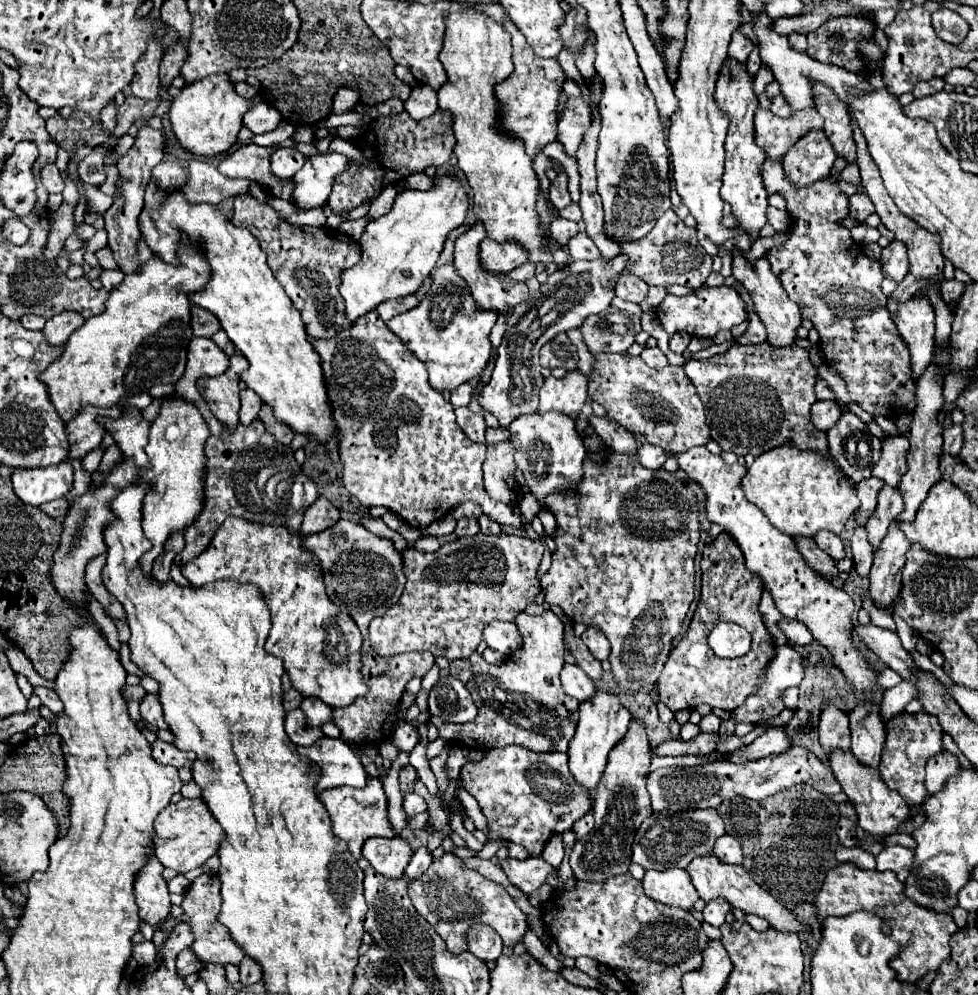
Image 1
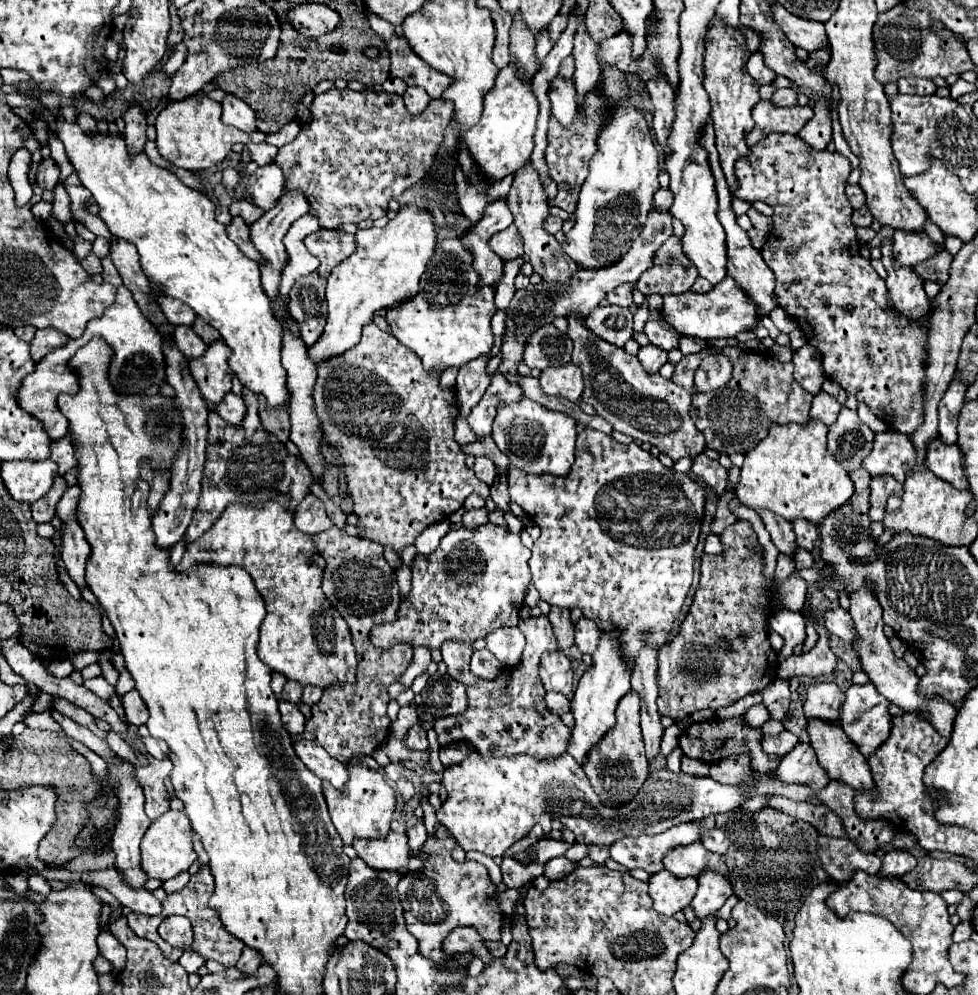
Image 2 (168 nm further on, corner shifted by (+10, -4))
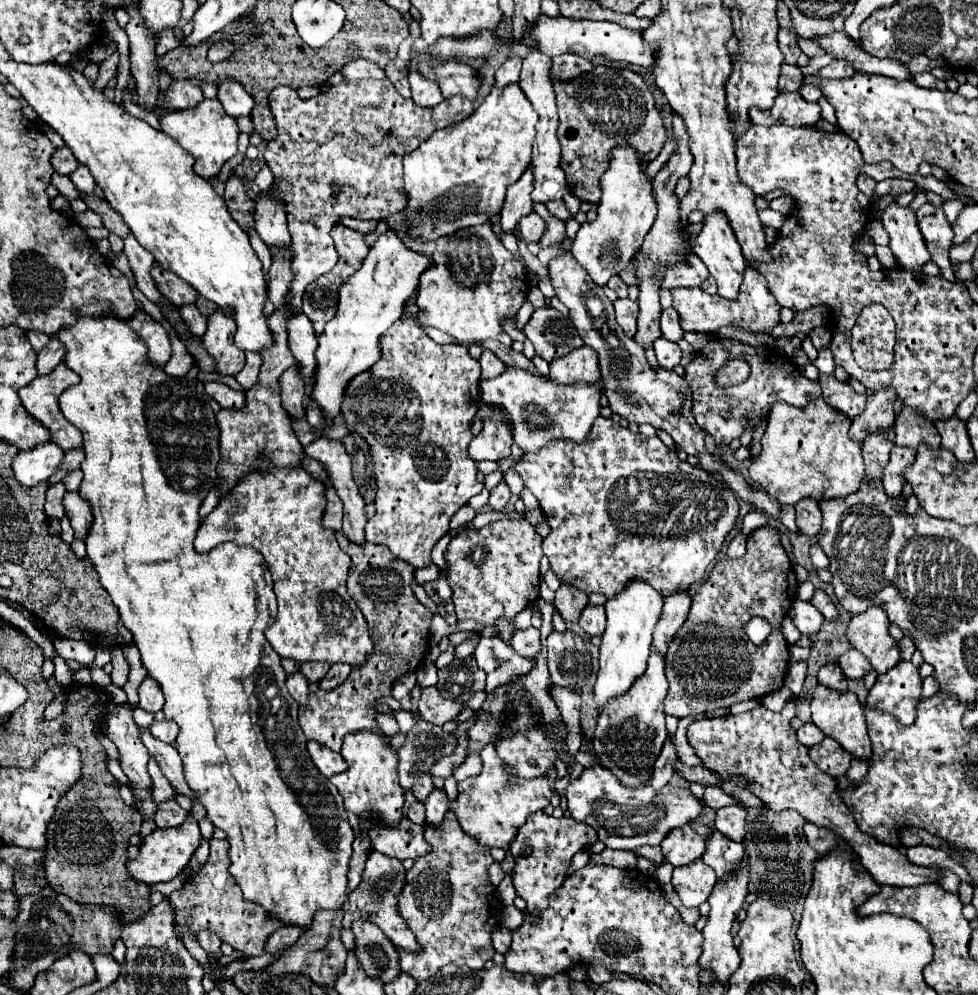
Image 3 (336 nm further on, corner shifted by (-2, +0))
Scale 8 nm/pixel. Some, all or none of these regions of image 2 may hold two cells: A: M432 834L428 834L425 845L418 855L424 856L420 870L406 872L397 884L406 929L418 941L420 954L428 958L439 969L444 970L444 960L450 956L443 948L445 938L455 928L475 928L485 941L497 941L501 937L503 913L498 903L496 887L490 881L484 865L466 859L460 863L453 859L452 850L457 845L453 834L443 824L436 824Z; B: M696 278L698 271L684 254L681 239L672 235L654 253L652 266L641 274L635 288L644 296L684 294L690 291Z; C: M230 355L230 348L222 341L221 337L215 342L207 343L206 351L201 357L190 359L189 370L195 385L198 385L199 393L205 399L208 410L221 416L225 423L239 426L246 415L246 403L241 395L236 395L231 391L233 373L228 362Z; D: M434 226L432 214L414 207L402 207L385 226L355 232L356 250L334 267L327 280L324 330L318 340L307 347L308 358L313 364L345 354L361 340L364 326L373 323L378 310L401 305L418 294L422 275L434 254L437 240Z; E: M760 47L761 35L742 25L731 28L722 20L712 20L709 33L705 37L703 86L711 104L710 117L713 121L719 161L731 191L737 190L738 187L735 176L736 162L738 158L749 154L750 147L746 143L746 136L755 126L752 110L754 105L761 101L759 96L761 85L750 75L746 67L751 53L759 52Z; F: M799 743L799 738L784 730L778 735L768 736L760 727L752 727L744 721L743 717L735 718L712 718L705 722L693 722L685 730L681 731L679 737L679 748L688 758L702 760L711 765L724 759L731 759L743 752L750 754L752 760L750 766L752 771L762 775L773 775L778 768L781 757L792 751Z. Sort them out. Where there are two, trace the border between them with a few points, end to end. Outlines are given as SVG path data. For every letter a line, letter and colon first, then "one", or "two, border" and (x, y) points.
A: one
B: one
C: two, border (231, 391), (216, 404), (205, 401)
D: one
E: two, border (739, 26), (741, 34), (745, 38), (746, 47), (751, 52)
F: two, border (765, 735), (760, 740), (761, 747), (767, 753), (780, 757)

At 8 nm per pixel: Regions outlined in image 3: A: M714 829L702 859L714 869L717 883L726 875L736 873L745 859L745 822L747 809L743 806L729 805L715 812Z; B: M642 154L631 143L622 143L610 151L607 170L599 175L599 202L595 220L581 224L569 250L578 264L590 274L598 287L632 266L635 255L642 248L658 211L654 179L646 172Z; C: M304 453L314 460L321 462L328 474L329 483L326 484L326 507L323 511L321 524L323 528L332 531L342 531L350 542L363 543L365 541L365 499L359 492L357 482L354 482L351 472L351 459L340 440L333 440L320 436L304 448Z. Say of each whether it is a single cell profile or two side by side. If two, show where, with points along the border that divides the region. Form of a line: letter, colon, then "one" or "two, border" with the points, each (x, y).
A: two, border (714, 827), (719, 833), (730, 840), (742, 843)
B: one
C: two, border (330, 482), (342, 504), (341, 530)

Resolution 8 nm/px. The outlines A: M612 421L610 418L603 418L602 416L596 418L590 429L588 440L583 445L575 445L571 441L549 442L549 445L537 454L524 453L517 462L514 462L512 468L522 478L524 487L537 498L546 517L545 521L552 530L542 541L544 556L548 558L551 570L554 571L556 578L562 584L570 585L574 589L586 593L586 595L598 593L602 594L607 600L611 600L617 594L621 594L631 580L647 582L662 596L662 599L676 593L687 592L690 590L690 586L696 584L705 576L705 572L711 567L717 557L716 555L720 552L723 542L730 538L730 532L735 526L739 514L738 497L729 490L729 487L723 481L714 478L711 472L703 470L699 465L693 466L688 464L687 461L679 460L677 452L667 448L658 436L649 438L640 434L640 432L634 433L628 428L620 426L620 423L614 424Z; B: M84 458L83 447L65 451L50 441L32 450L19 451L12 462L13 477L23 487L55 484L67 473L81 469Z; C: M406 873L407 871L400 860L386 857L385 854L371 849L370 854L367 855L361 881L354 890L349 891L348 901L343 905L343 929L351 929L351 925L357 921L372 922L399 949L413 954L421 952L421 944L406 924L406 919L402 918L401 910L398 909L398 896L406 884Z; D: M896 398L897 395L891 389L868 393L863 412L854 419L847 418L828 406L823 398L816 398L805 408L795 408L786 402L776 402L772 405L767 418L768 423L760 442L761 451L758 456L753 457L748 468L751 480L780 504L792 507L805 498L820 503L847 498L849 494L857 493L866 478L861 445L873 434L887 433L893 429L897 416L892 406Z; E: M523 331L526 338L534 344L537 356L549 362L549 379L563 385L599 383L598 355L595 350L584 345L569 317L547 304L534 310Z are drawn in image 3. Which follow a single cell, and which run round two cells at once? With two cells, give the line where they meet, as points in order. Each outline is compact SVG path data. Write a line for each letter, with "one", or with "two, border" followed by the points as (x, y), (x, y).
A: one
B: two, border (65, 451), (58, 472), (48, 480), (49, 482)
C: one
D: two, border (851, 419), (848, 435), (860, 445)
E: two, border (584, 346), (572, 349), (568, 353), (556, 357), (549, 362)

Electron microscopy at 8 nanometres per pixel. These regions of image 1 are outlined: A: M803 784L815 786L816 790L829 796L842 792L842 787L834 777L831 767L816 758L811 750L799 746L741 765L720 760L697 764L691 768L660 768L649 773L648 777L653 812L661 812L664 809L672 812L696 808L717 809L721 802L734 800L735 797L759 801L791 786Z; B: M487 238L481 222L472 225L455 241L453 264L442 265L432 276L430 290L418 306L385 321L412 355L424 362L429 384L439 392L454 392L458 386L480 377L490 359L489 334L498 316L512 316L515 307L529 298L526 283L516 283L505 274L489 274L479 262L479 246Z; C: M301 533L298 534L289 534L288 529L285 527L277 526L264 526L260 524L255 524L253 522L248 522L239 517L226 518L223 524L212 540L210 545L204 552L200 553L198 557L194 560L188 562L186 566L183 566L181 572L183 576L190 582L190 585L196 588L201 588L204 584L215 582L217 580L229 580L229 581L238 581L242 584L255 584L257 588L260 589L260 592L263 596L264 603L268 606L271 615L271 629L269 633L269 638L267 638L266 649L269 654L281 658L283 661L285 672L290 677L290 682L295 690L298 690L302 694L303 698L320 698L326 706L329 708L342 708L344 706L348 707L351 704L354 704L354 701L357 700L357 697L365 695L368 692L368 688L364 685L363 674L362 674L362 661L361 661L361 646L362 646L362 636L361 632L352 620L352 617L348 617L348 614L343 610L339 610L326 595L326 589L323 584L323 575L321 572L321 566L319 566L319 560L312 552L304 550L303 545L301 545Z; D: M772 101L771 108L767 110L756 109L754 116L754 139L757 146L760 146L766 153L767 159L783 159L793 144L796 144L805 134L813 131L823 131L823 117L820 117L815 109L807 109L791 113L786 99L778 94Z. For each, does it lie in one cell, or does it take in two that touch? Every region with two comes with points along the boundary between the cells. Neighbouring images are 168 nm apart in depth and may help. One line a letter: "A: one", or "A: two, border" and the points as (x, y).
A: one
B: two, border (453, 264), (455, 272), (469, 289), (475, 307), (478, 310), (492, 309), (498, 315)
C: one
D: two, border (768, 109), (780, 117), (787, 117), (791, 114)

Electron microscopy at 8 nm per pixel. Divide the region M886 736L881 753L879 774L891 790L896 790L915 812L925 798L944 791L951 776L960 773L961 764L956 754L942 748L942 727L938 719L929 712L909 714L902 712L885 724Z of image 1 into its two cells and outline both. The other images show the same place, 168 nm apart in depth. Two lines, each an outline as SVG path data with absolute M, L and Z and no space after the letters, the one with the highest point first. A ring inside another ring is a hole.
M925 711L917 714L902 712L885 726L886 736L878 769L880 777L888 788L896 790L904 798L910 811L915 812L915 807L921 806L928 797L924 786L926 762L931 755L943 750L942 727L933 714Z
M943 749L931 755L925 767L924 786L927 795L944 791L948 779L960 773L960 765L958 756L948 750Z

